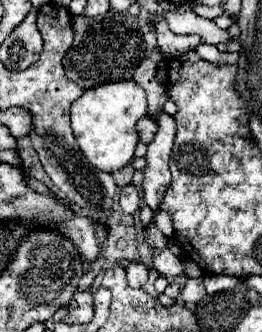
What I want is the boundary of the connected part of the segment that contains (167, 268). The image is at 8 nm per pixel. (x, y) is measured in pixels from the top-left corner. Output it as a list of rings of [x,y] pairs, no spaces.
[[[162,248],[160,252],[154,252],[152,266],[162,276],[178,276],[178,274],[182,274],[182,262],[180,262],[180,258],[174,256],[168,248]]]

